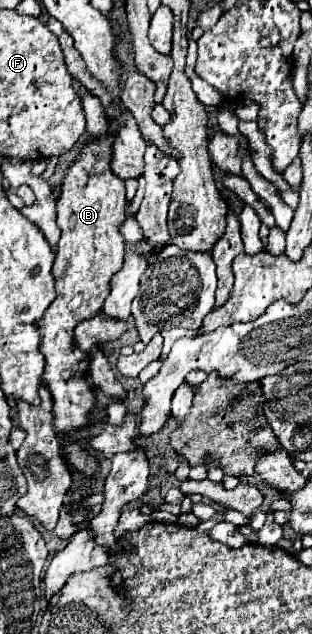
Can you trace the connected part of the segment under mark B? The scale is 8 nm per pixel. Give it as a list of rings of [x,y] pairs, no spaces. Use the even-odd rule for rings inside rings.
[[[106,133],[106,139],[94,139],[88,141],[82,151],[78,153],[74,165],[66,171],[60,187],[60,199],[58,199],[58,227],[62,231],[58,251],[56,251],[56,261],[52,267],[52,277],[56,281],[56,299],[52,305],[46,309],[42,319],[36,323],[40,329],[40,353],[46,359],[42,383],[50,389],[54,397],[54,431],[58,437],[70,435],[72,431],[84,429],[90,425],[90,411],[94,407],[94,385],[88,381],[88,365],[90,365],[90,353],[84,353],[80,349],[74,349],[74,329],[78,323],[94,317],[102,305],[104,299],[110,293],[110,279],[120,271],[124,251],[126,251],[126,241],[120,233],[120,225],[126,219],[126,189],[124,181],[116,175],[112,175],[110,169],[112,161],[112,133]]]

